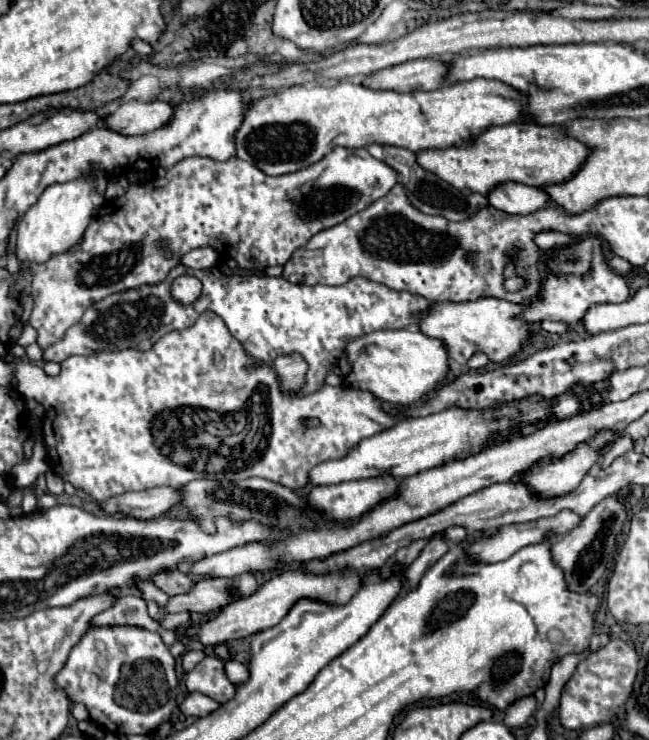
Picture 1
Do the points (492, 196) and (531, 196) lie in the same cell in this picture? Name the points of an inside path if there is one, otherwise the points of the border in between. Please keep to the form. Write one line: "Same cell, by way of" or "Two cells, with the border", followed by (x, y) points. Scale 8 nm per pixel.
Same cell, by way of (515, 206), (533, 199)

